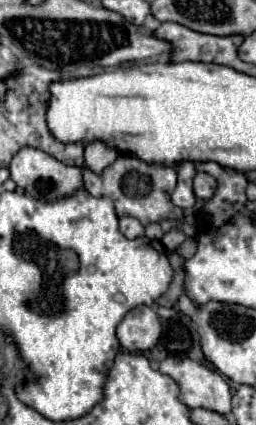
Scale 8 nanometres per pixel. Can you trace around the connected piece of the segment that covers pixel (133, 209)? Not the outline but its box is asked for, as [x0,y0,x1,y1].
[83,155,183,227]

